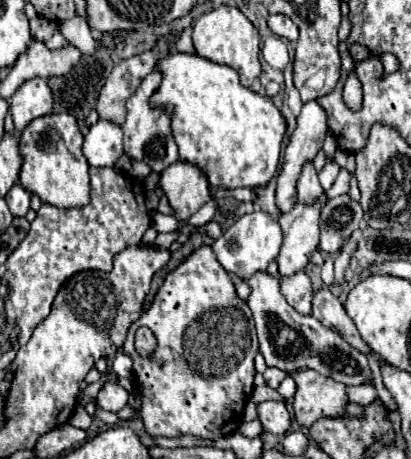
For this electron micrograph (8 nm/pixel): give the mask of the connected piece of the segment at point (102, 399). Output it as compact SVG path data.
M106 381L104 387L100 389L96 401L98 401L98 405L102 409L112 411L112 413L118 413L128 403L128 391L118 381Z

